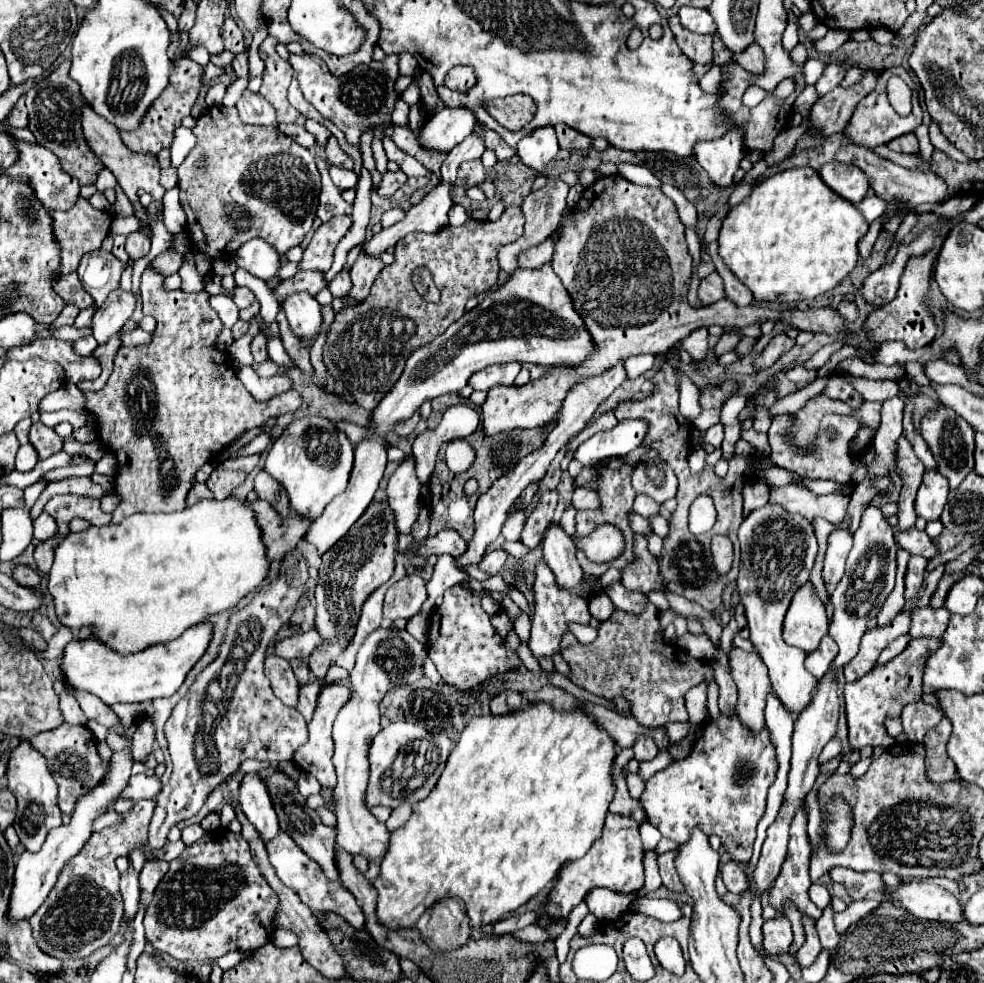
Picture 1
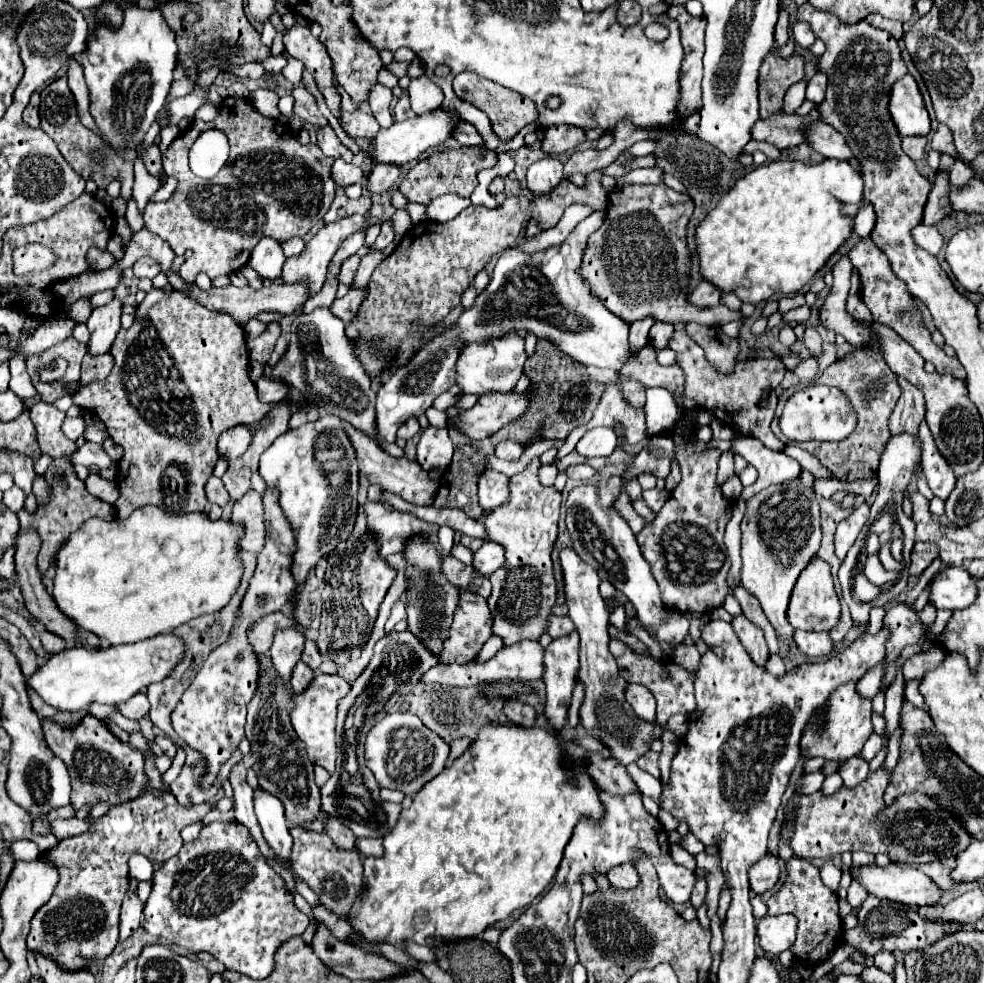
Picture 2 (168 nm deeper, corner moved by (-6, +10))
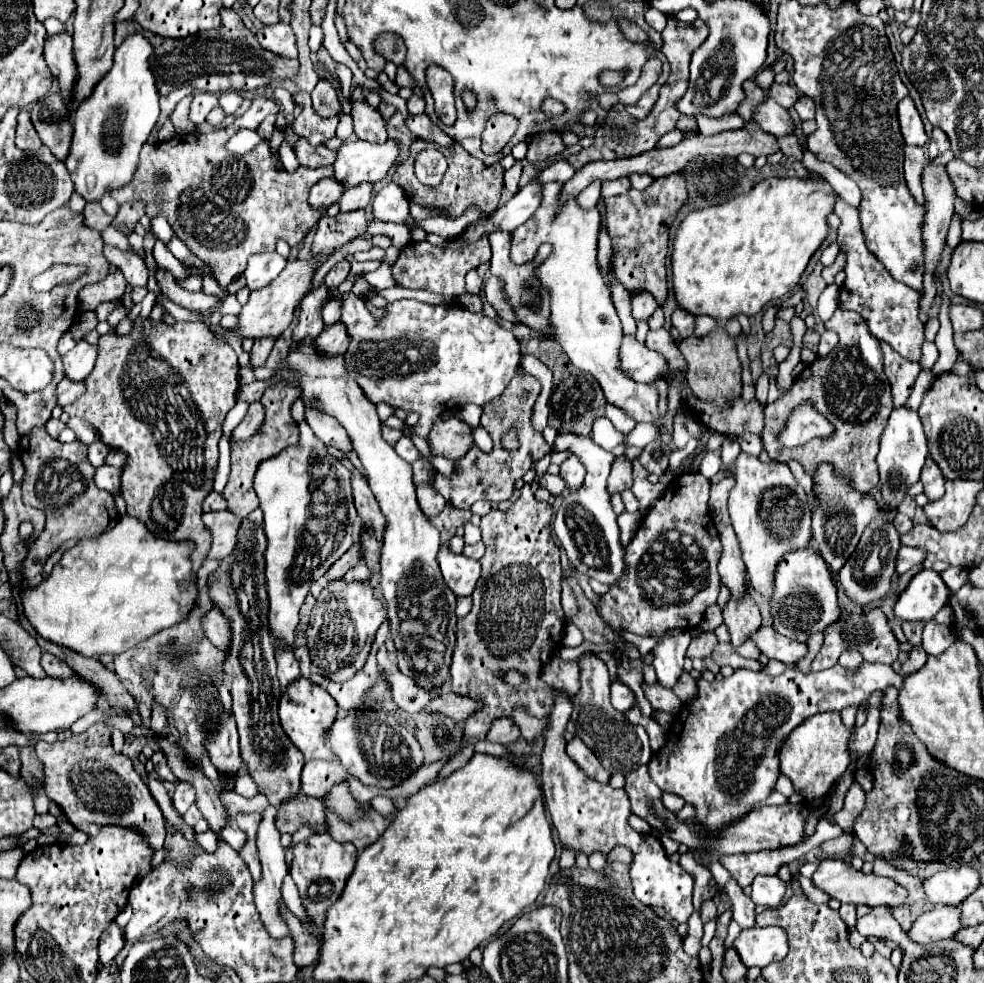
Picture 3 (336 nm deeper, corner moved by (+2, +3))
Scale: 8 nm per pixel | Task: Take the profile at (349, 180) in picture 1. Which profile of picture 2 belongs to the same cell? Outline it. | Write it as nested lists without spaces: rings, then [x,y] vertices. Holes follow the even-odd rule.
[[[334,160],[334,166],[332,166],[332,180],[338,188],[346,188],[350,184],[356,184],[356,182],[362,182],[362,168],[354,166],[354,164],[348,164],[344,160]]]

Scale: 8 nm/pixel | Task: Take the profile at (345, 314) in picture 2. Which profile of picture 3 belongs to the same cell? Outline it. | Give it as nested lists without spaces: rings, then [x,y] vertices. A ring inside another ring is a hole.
[[[338,321],[332,327],[326,327],[320,333],[320,339],[316,339],[316,345],[320,351],[324,353],[332,353],[332,355],[344,355],[348,349],[348,331],[344,331],[344,325]]]

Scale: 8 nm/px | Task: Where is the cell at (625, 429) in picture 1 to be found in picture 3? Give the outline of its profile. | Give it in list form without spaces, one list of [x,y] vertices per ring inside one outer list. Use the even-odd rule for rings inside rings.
[[[570,455],[562,465],[560,465],[560,475],[564,477],[564,481],[568,483],[570,489],[576,489],[584,483],[584,463],[580,463],[580,459],[576,459],[576,455]]]

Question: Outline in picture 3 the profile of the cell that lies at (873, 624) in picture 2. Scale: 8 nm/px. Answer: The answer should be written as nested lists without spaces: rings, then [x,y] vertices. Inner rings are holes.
[[[844,651],[838,659],[838,665],[846,669],[856,669],[860,663],[862,663],[862,655],[858,651]]]

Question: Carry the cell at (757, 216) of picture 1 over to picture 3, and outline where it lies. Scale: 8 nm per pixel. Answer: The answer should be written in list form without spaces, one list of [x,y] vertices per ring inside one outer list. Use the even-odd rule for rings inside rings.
[[[772,177],[728,203],[688,213],[676,231],[672,251],[672,279],[678,305],[694,315],[726,321],[738,313],[756,315],[766,303],[794,291],[810,257],[828,237],[828,216],[833,213],[837,197],[824,177]]]

